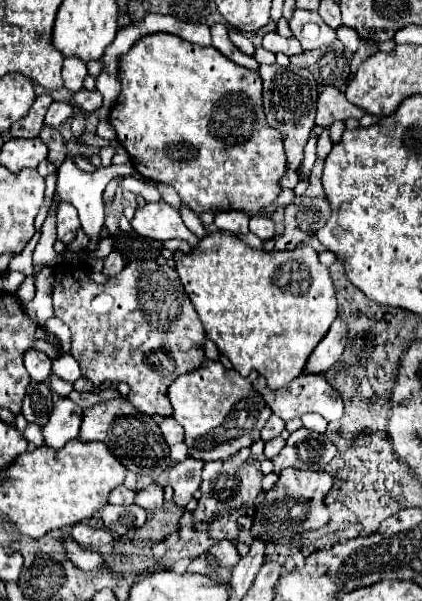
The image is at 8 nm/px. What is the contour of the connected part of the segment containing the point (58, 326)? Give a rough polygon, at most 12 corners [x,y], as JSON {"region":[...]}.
{"region":[[55,316],[46,329],[62,339],[62,350],[70,353],[69,327]]}

